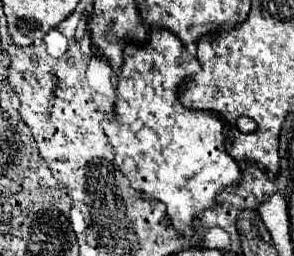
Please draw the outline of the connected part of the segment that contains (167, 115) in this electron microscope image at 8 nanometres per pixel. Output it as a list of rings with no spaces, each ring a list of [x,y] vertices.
[[[152,27],[148,43],[128,43],[124,47],[124,63],[118,73],[116,85],[116,103],[114,115],[104,119],[102,127],[114,147],[116,165],[128,177],[130,185],[136,191],[142,191],[158,201],[162,201],[168,209],[168,217],[172,225],[184,235],[194,235],[194,219],[200,211],[214,207],[214,197],[240,181],[240,167],[238,163],[226,153],[224,139],[226,127],[224,121],[210,113],[210,111],[190,111],[178,101],[178,85],[186,79],[186,75],[196,75],[200,71],[200,63],[194,51],[180,43],[180,39],[162,27]]]

